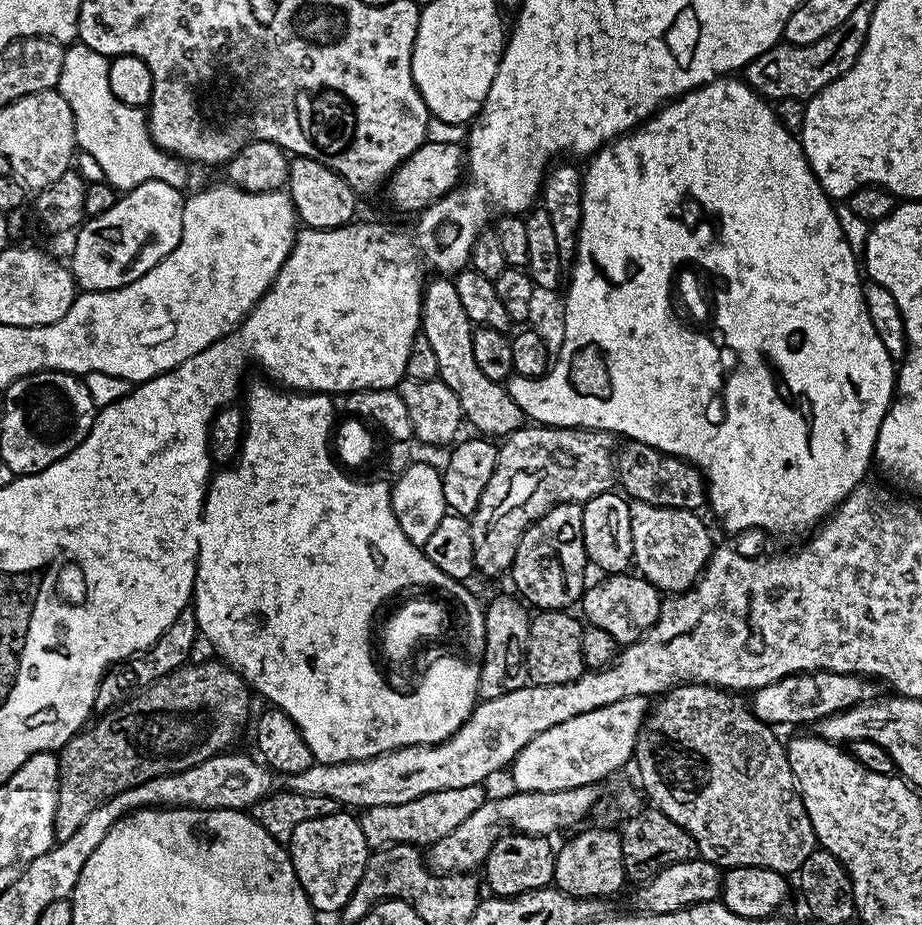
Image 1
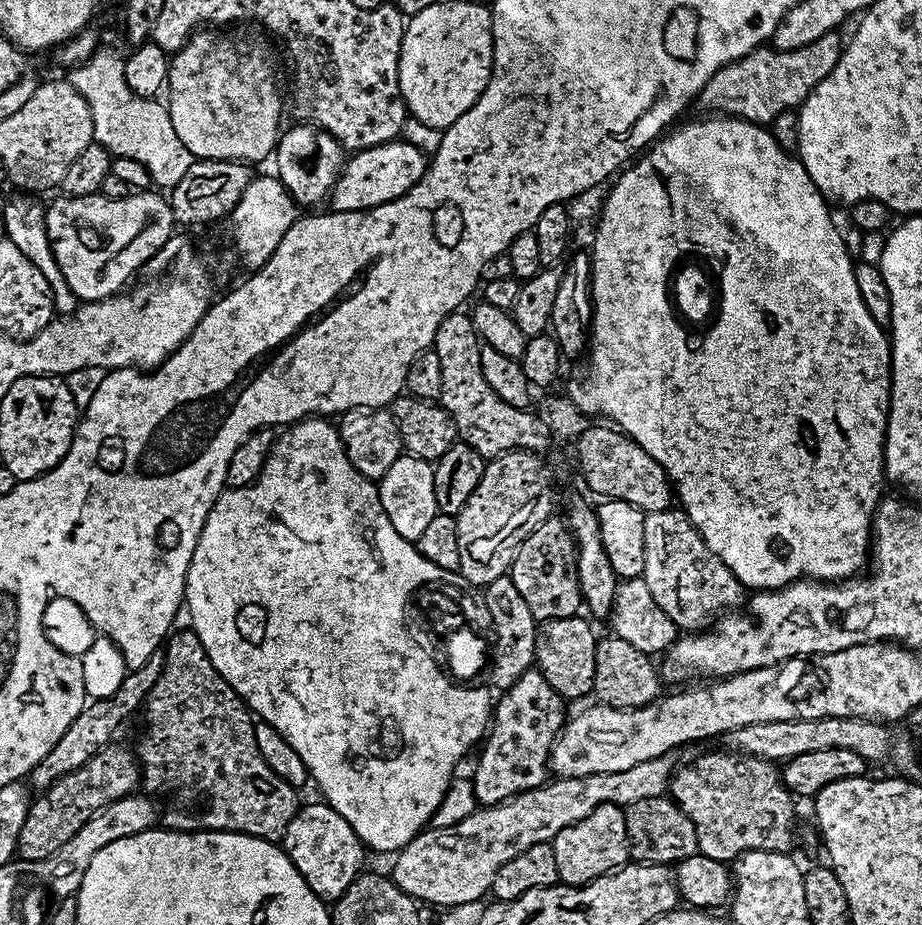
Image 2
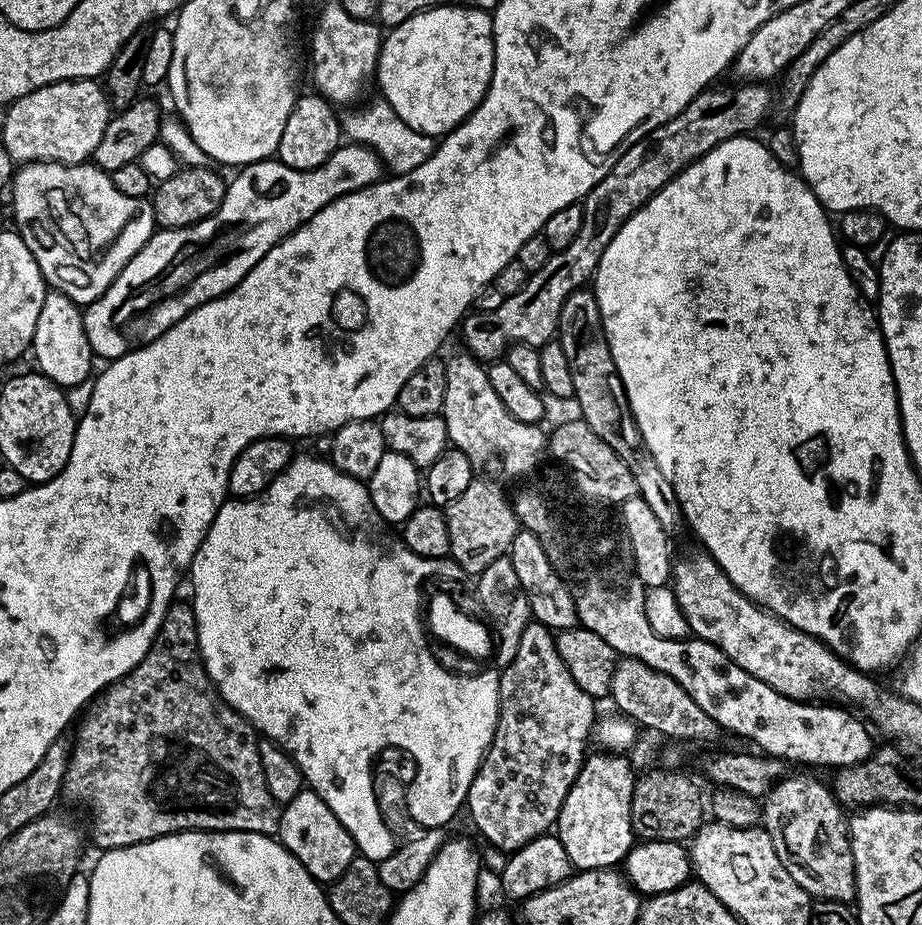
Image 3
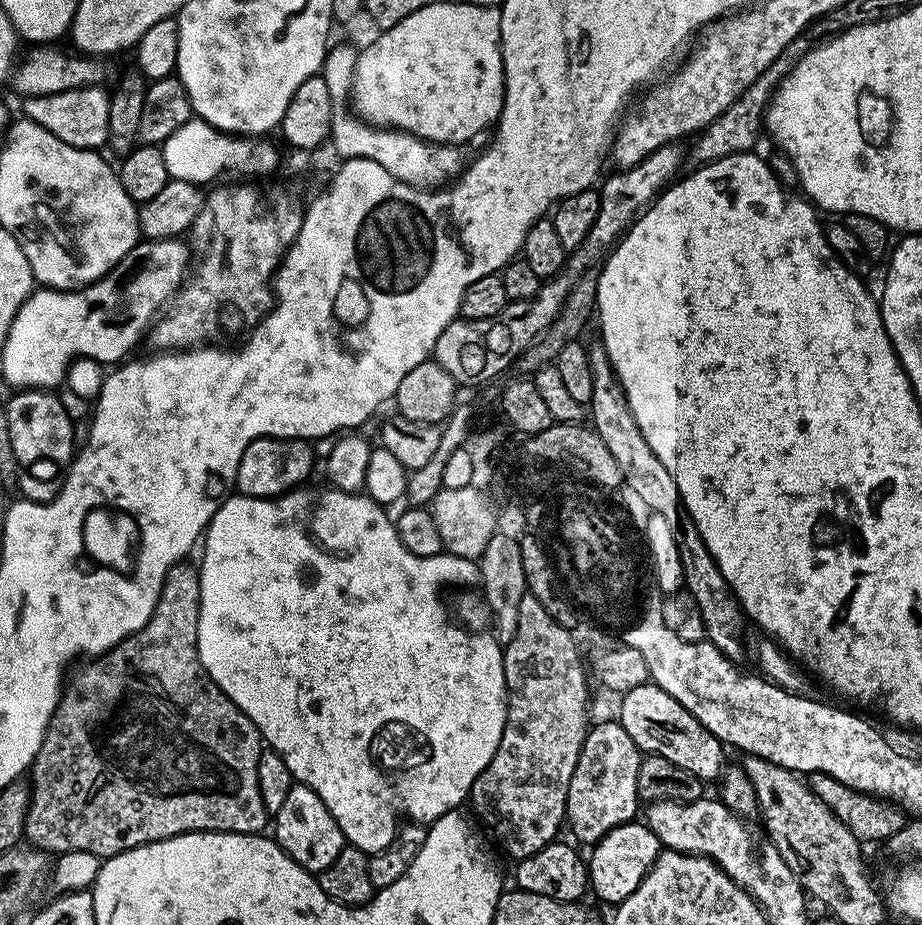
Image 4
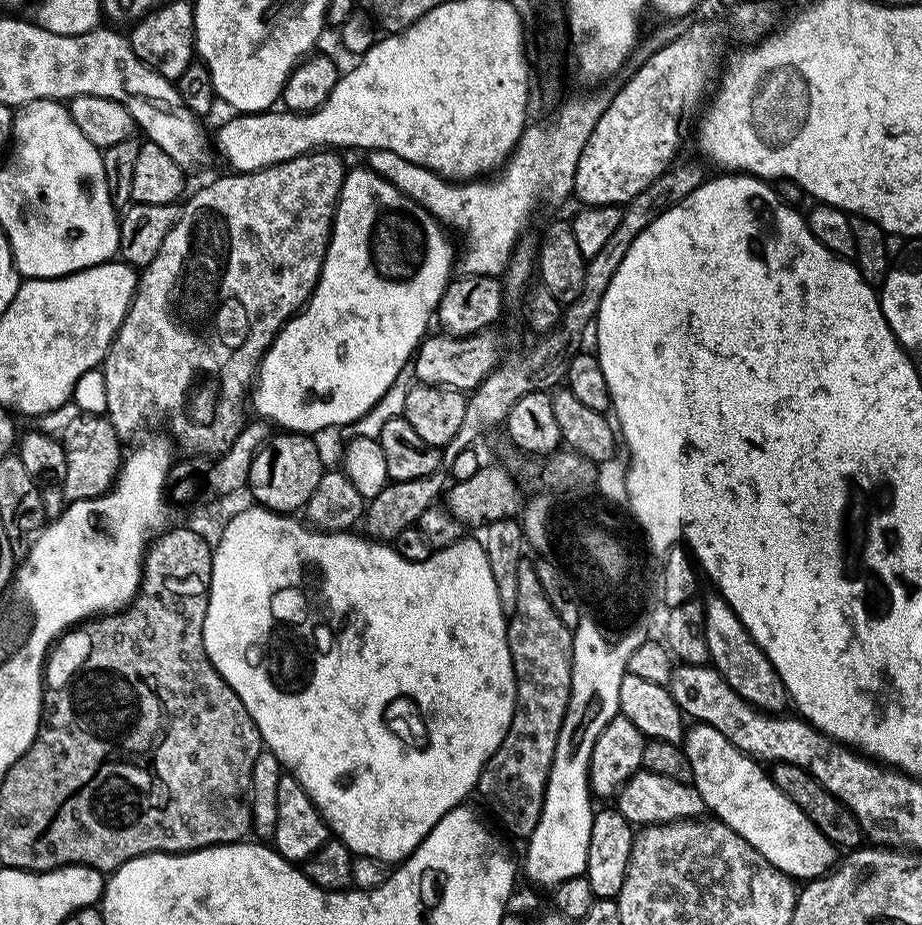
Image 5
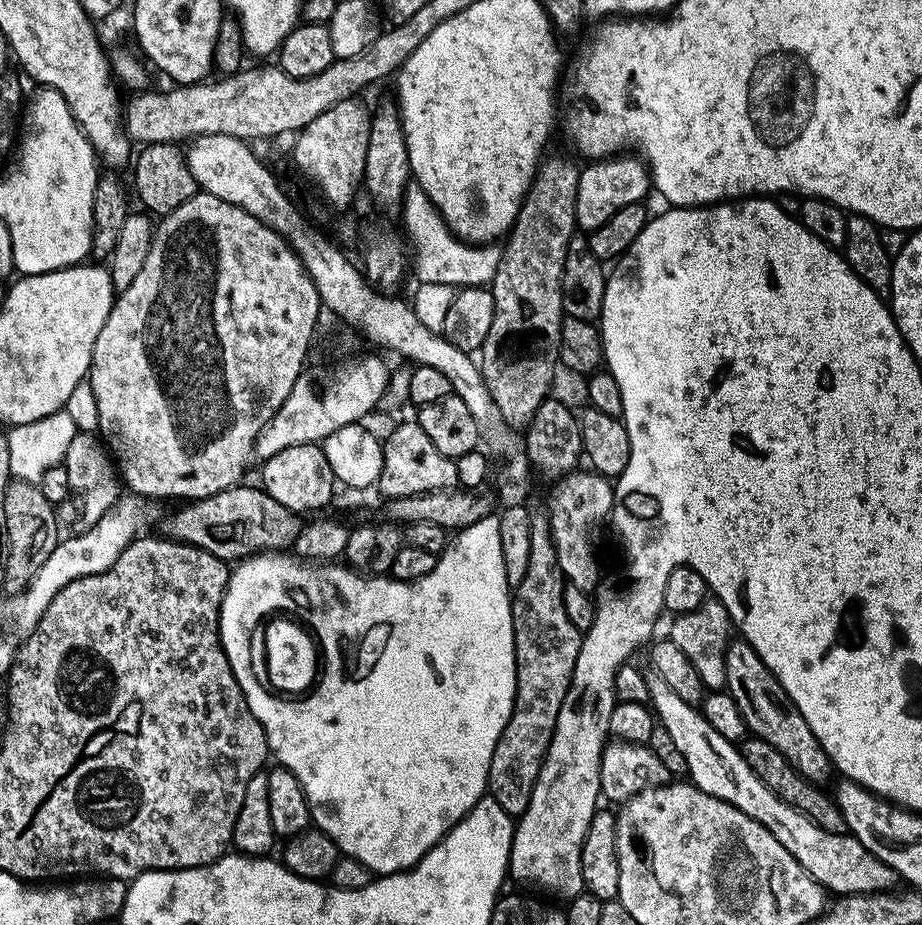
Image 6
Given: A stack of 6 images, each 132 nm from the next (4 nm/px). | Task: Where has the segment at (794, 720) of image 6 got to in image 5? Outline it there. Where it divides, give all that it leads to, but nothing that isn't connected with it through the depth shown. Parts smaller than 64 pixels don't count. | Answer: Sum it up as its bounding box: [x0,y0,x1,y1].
[703,594,789,714]

